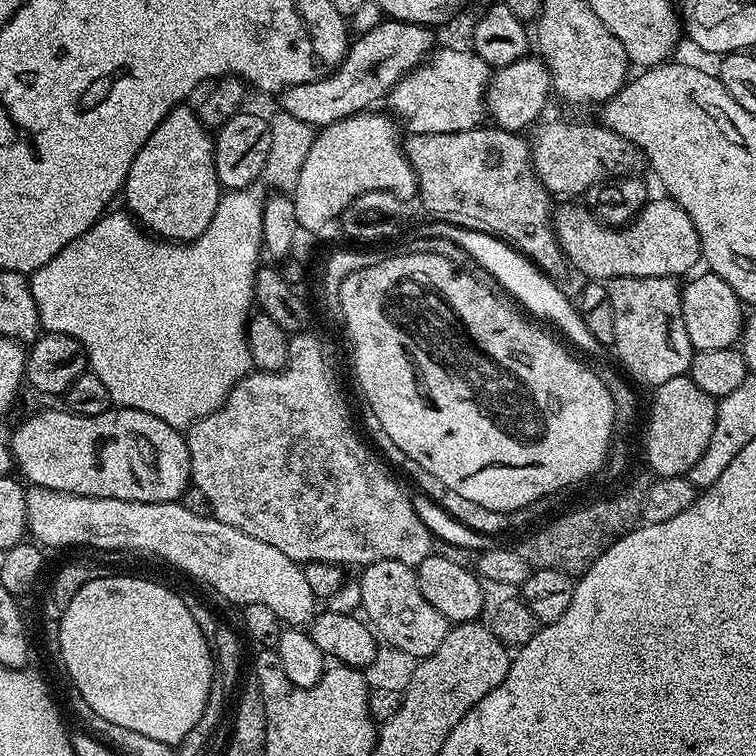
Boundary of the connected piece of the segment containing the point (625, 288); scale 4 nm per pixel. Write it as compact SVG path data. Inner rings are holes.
M620 276L607 286L614 310L614 351L624 363L623 371L637 385L651 386L685 375L692 367L694 349L682 322L681 285L671 276Z

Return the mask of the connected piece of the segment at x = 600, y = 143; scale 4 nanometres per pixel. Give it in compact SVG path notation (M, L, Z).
M550 122L537 127L536 144L534 140L532 167L539 175L548 192L559 194L587 193L606 175L617 176L629 171L630 166L639 161L639 153L632 141L618 132L610 131L602 124L570 124Z

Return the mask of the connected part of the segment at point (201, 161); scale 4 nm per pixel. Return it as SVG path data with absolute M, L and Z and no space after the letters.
M177 106L162 118L150 138L138 150L122 189L127 211L141 229L151 235L173 242L196 240L210 226L222 189L216 173L214 136L204 127L195 111Z

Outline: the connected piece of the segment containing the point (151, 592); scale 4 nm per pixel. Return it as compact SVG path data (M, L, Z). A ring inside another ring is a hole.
M108 574L86 582L61 616L60 656L63 671L72 679L71 687L78 690L98 718L146 734L154 742L182 742L206 709L212 686L211 652L193 615L183 604L183 595L175 596L164 584L140 576Z

